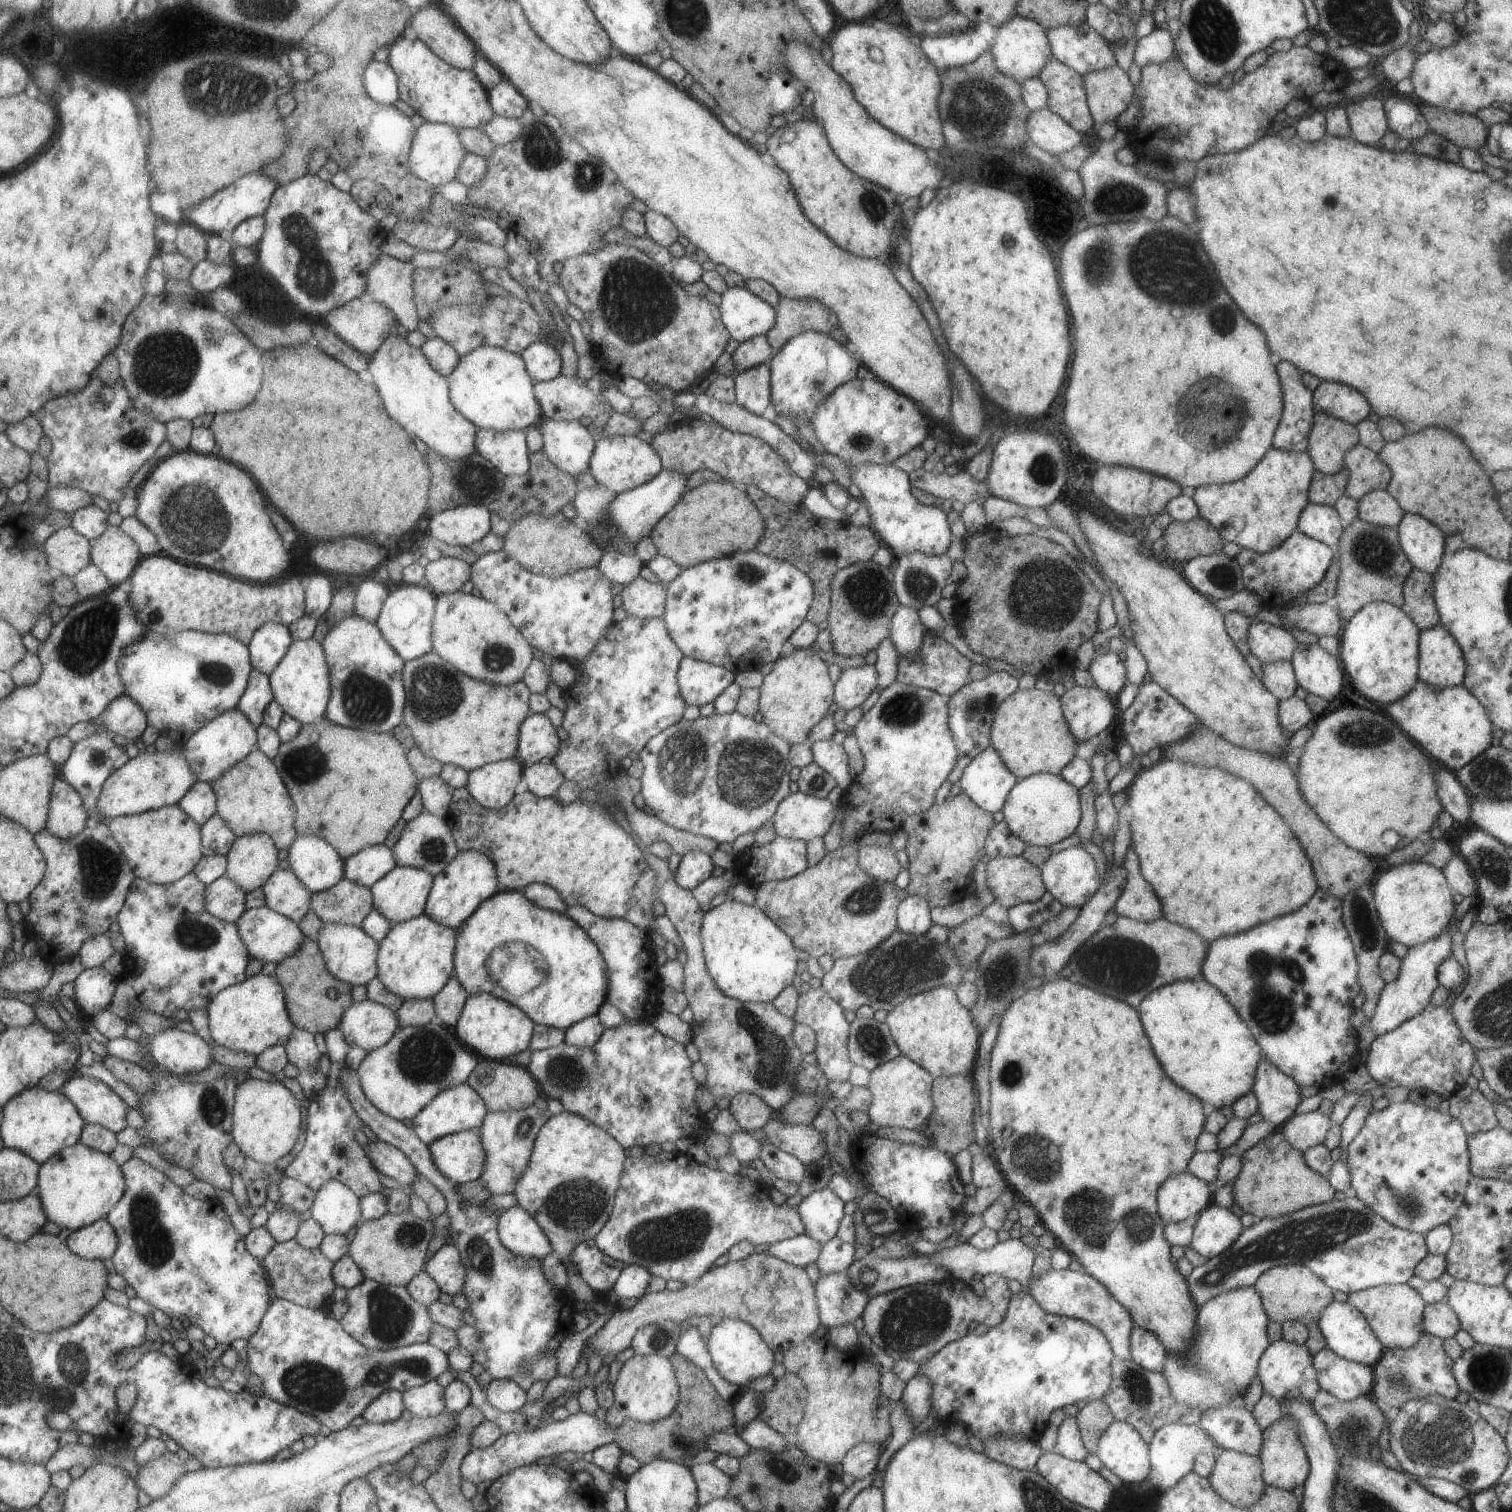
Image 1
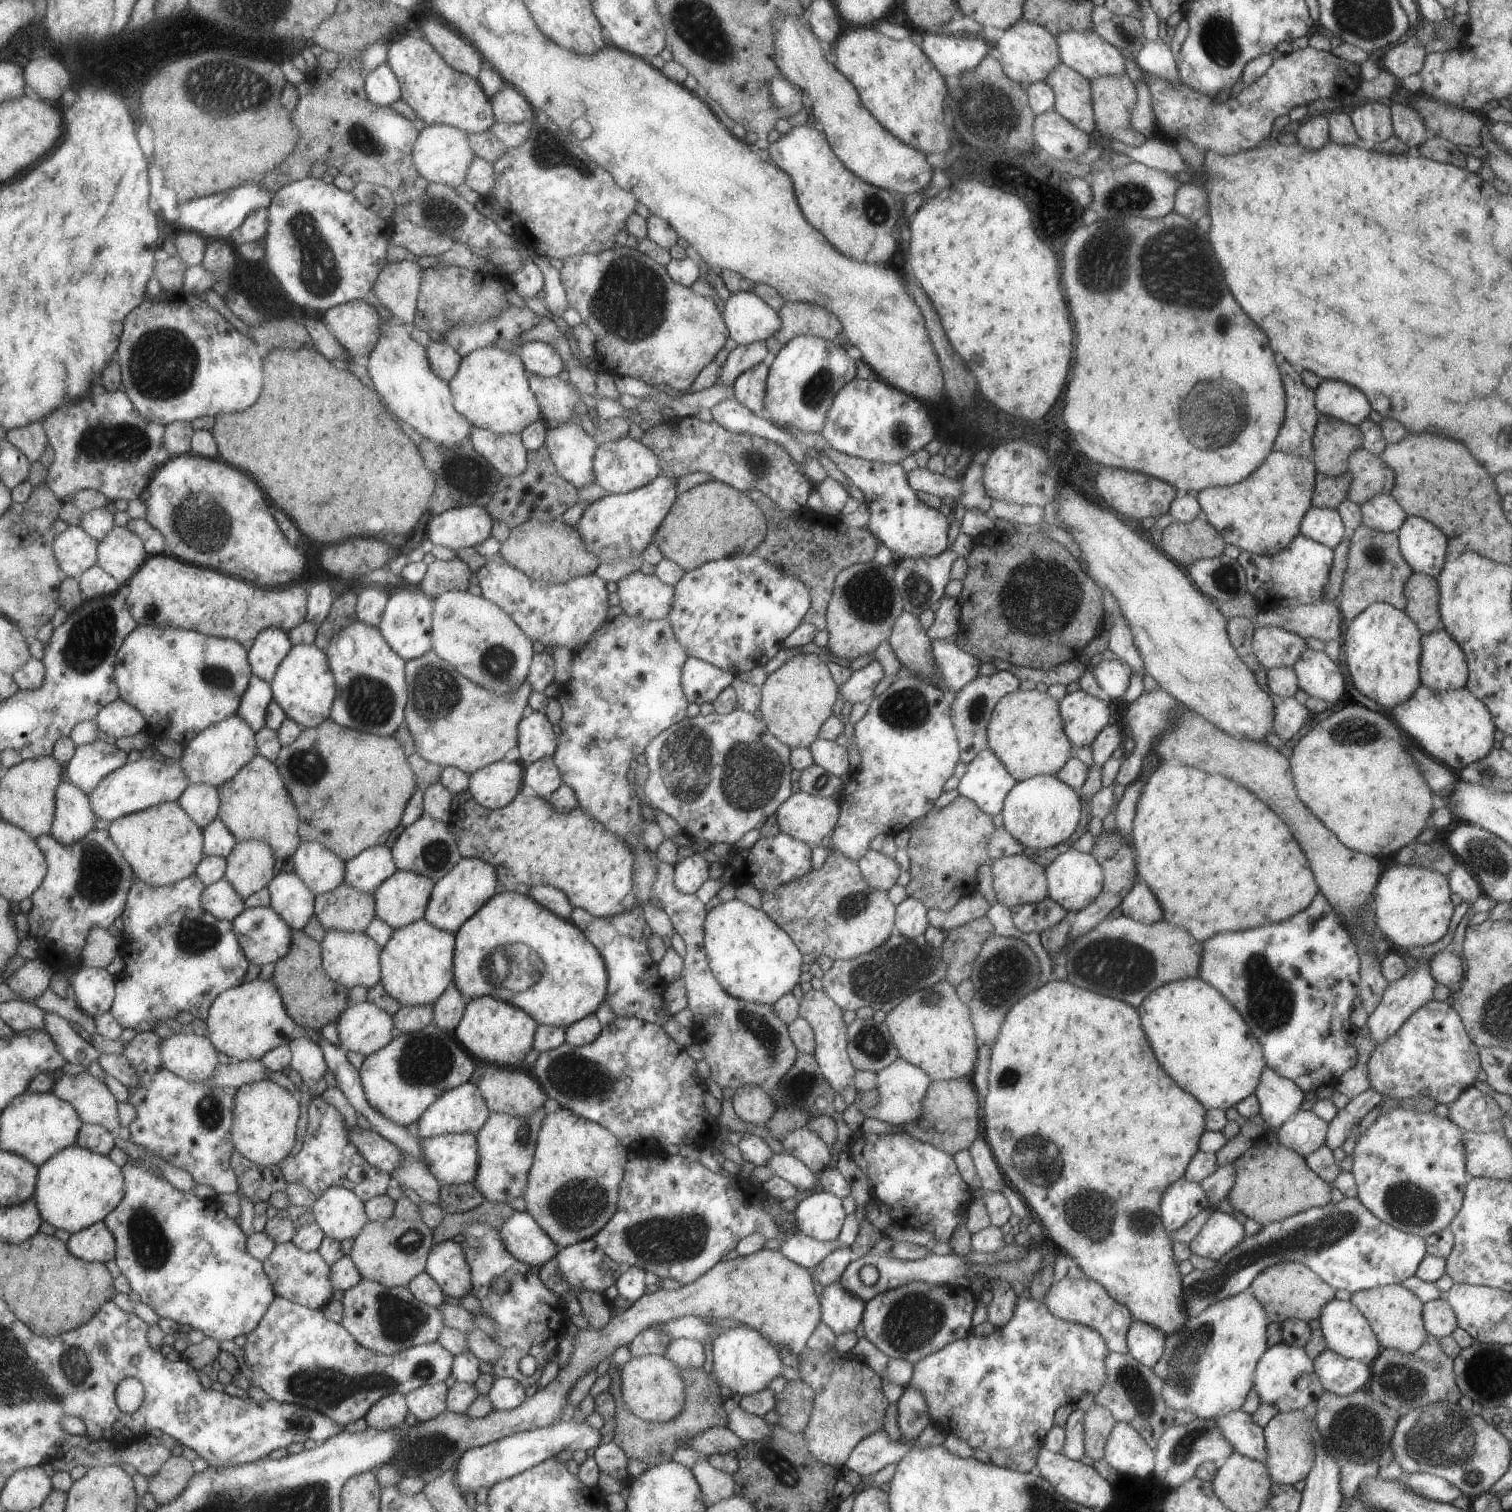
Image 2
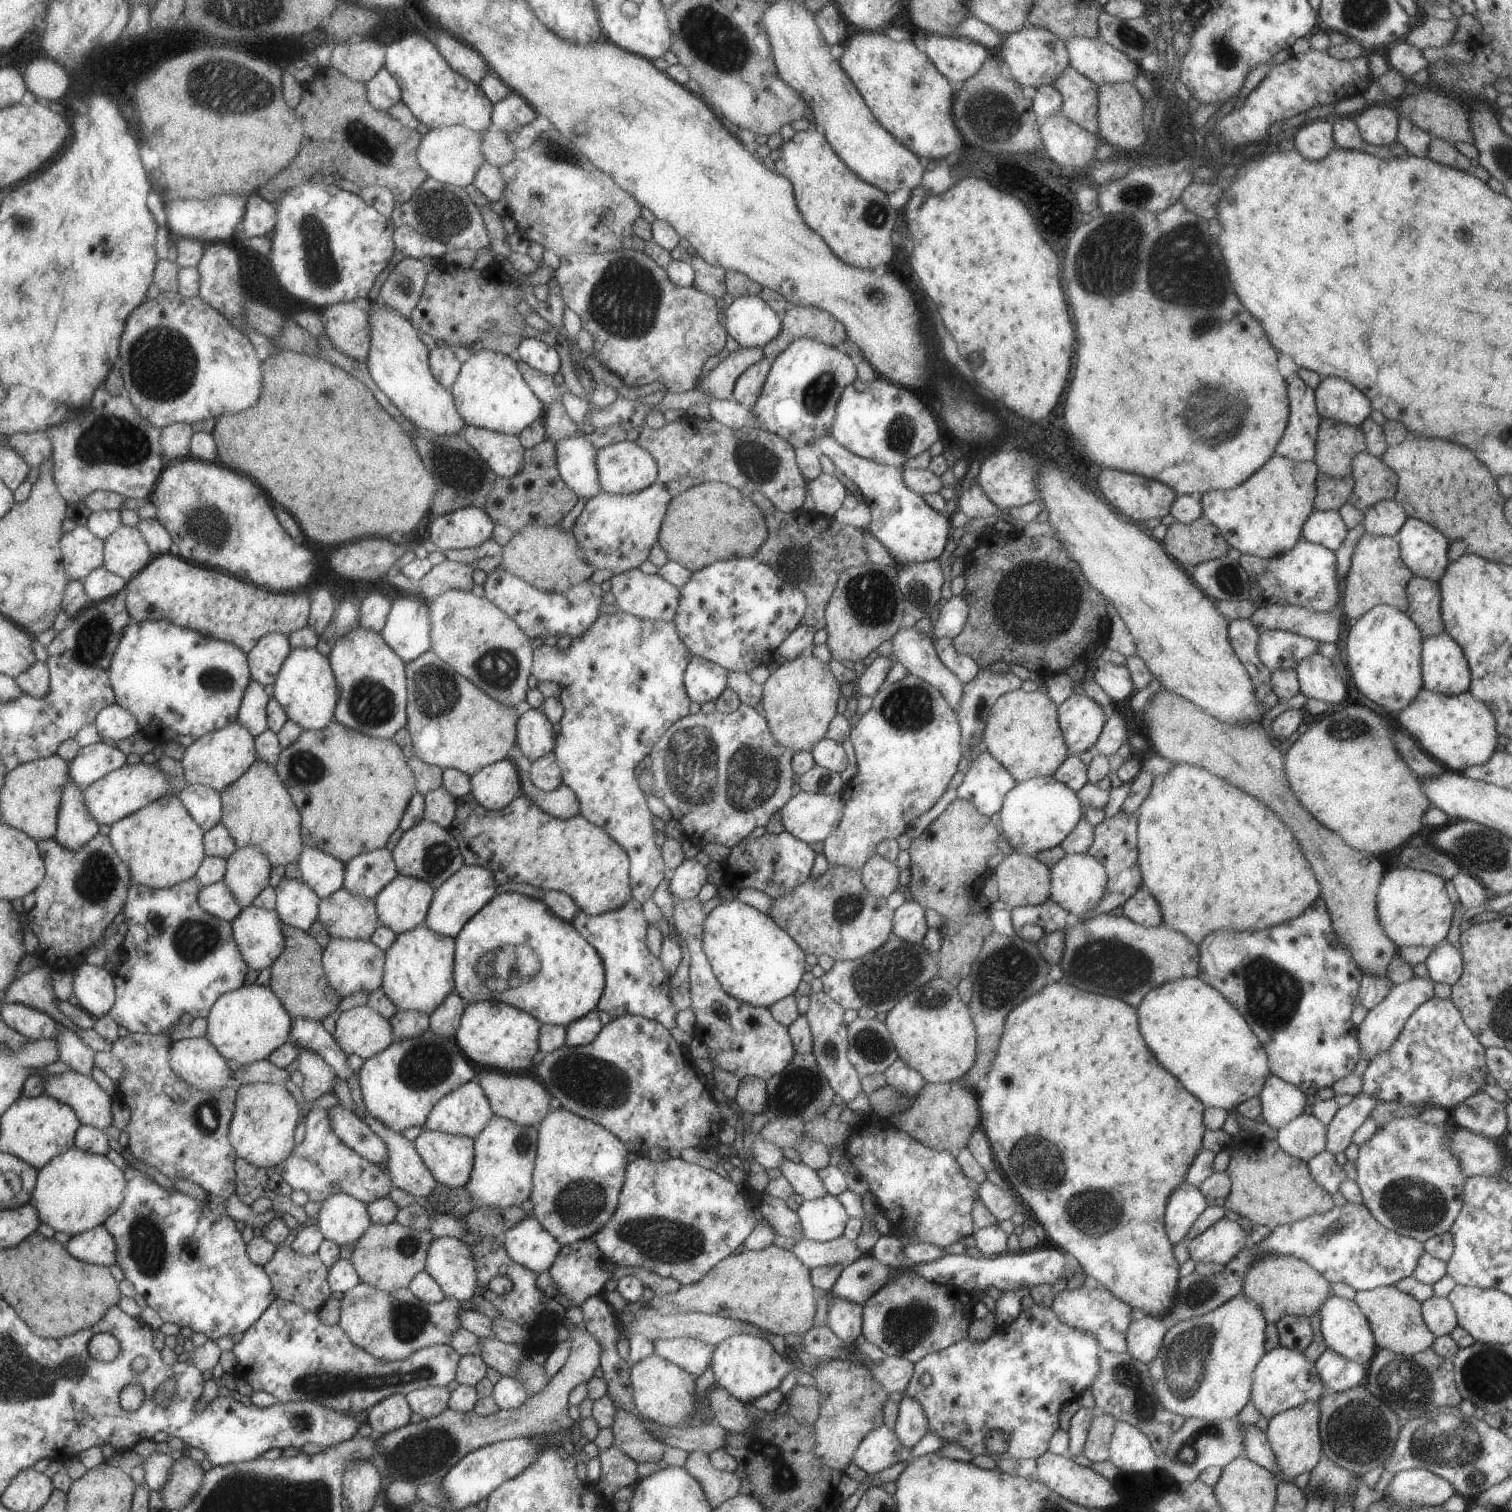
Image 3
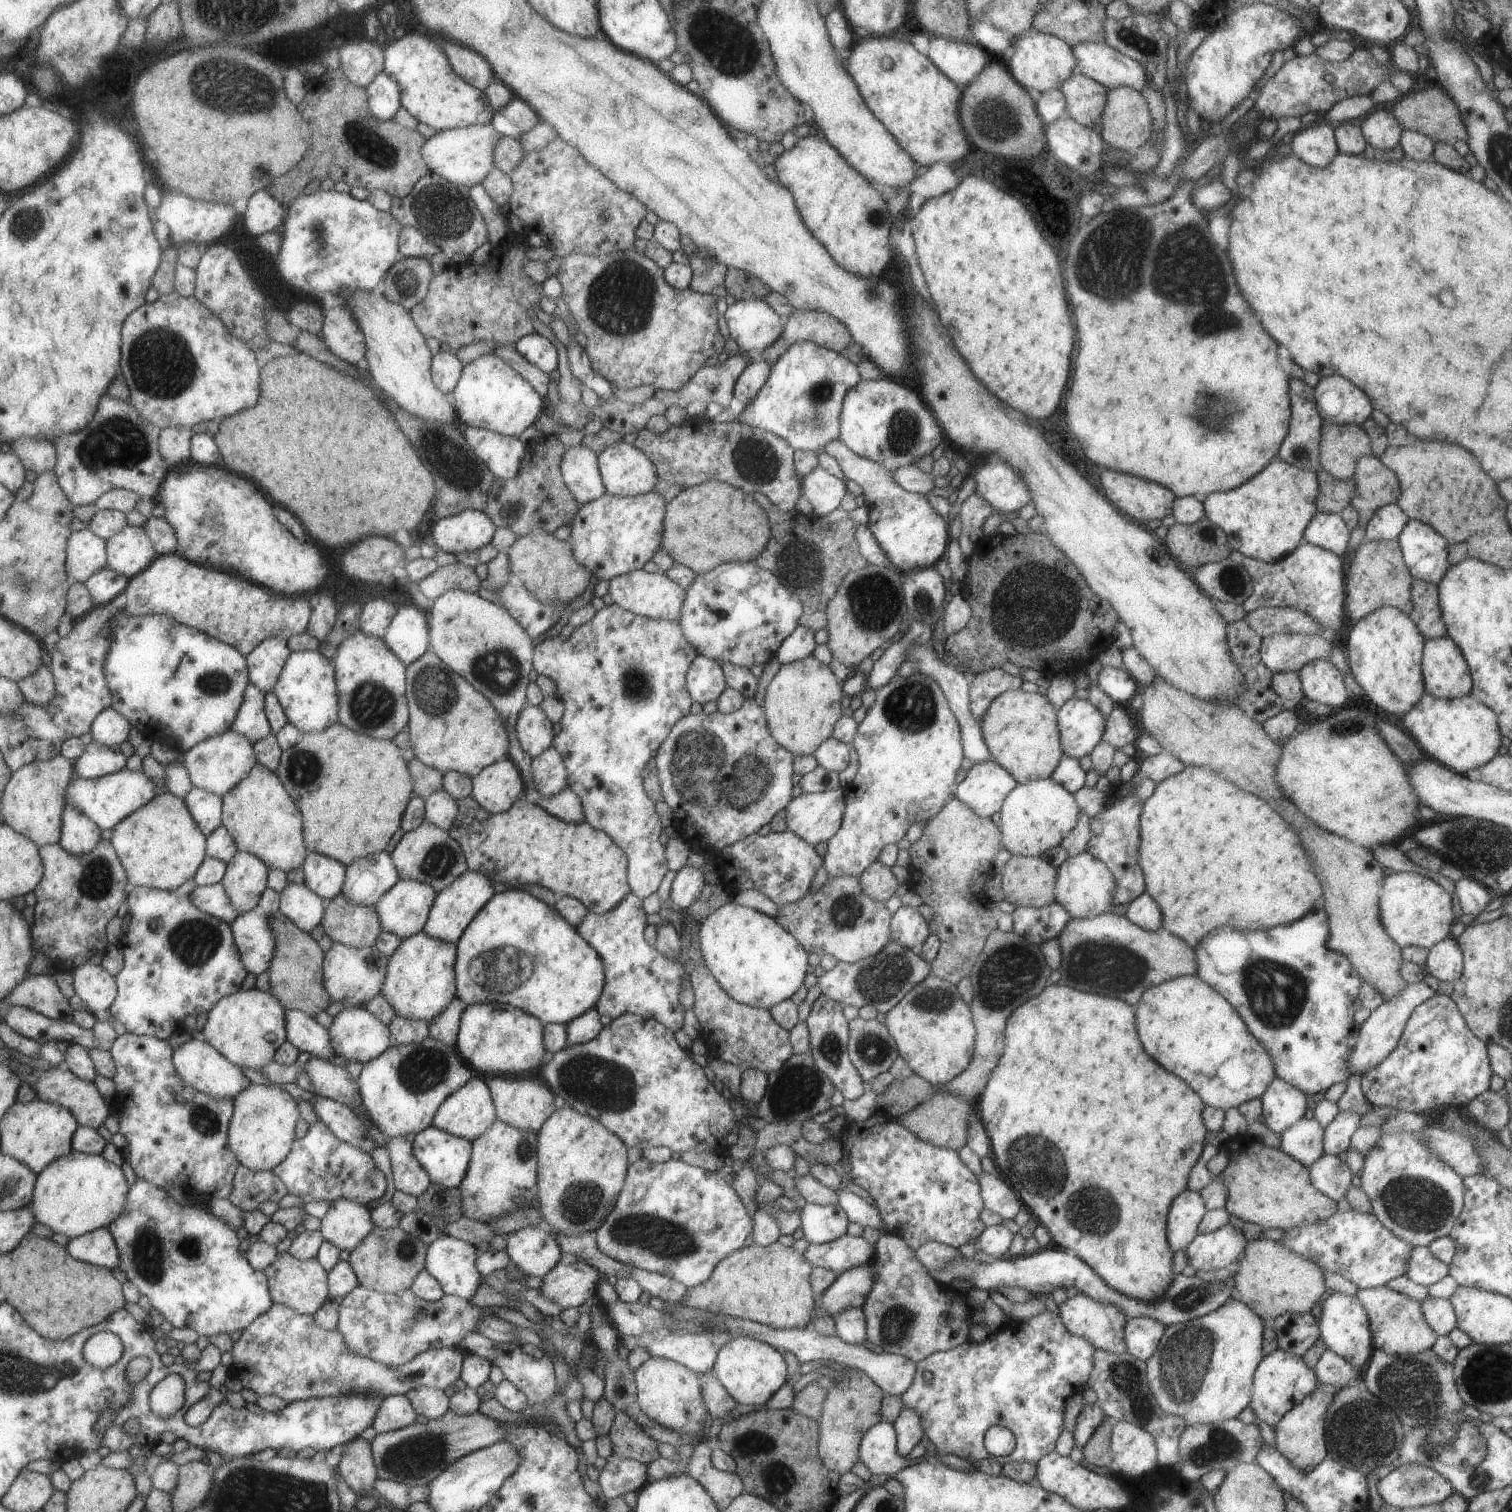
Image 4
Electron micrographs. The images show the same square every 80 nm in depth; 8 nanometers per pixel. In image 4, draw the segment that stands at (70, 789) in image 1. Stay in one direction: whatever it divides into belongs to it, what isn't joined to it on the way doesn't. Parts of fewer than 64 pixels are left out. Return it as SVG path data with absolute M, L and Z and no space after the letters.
M67 803L60 842L65 850L74 855L91 853L102 841L101 830L92 818Z

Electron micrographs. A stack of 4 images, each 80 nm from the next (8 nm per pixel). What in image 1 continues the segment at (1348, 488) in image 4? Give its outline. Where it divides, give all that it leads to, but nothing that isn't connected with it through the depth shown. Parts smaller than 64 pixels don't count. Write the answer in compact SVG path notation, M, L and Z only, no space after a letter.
M1345 467L1332 475L1314 471L1308 490L1308 502L1312 505L1333 507L1337 499L1344 494L1348 476L1349 471Z

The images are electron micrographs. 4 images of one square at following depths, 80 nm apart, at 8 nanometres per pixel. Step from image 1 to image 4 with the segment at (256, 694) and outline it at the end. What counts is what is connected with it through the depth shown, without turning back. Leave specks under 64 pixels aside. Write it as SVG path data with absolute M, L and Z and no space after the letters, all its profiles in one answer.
M247 683L241 704L228 730L243 735L251 744L271 734L264 713L264 693L253 684Z

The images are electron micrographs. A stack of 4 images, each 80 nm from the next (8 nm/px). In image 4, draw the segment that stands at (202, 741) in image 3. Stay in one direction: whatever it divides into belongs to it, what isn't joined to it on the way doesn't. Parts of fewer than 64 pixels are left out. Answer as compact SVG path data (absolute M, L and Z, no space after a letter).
M225 731L223 734L212 736L198 742L189 750L182 752L184 761L182 765L188 770L188 777L193 787L219 795L227 793L255 766L256 756L252 744L240 734L233 731Z

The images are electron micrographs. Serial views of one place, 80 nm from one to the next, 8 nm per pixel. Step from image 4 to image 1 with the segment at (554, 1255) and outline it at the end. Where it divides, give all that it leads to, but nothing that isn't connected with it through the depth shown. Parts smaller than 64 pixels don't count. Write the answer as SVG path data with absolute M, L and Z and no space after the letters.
M519 1206L503 1209L497 1214L496 1234L501 1244L513 1254L541 1262L547 1254L553 1253L545 1233Z

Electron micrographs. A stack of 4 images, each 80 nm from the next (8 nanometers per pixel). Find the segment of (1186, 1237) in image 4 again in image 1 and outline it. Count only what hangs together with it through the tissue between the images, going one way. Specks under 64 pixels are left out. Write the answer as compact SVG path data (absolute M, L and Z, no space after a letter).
M1187 1172L1166 1178L1156 1192L1156 1205L1163 1224L1198 1215L1212 1201L1206 1182Z

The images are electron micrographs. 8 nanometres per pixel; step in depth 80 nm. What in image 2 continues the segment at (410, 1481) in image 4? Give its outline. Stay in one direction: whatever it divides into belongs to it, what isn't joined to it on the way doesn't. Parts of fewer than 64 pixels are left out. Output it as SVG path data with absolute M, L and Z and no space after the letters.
M761 1248L757 1252L748 1255L738 1255L732 1260L720 1260L709 1270L705 1271L693 1282L681 1285L678 1289L657 1289L654 1293L643 1294L625 1312L611 1317L604 1329L595 1331L589 1328L577 1328L570 1319L566 1320L567 1337L573 1340L572 1352L564 1366L560 1366L557 1375L546 1386L537 1389L532 1396L525 1397L519 1406L511 1410L492 1409L481 1418L471 1418L467 1413L454 1413L451 1411L440 1412L434 1419L417 1421L416 1425L404 1428L404 1439L401 1439L395 1449L392 1459L385 1463L395 1466L401 1472L402 1478L420 1478L424 1483L434 1481L444 1470L451 1467L458 1458L467 1450L486 1445L487 1443L520 1433L532 1431L539 1427L548 1427L560 1420L564 1406L568 1403L567 1396L577 1380L581 1380L589 1370L593 1370L599 1361L610 1359L613 1351L619 1346L628 1345L633 1337L653 1323L664 1323L669 1319L679 1318L685 1315L693 1315L703 1318L720 1318L721 1320L735 1320L745 1326L755 1329L763 1336L771 1338L777 1351L786 1349L792 1354L799 1355L805 1348L806 1342L820 1322L820 1304L813 1291L812 1276L808 1268L791 1262L785 1258L781 1251Z

